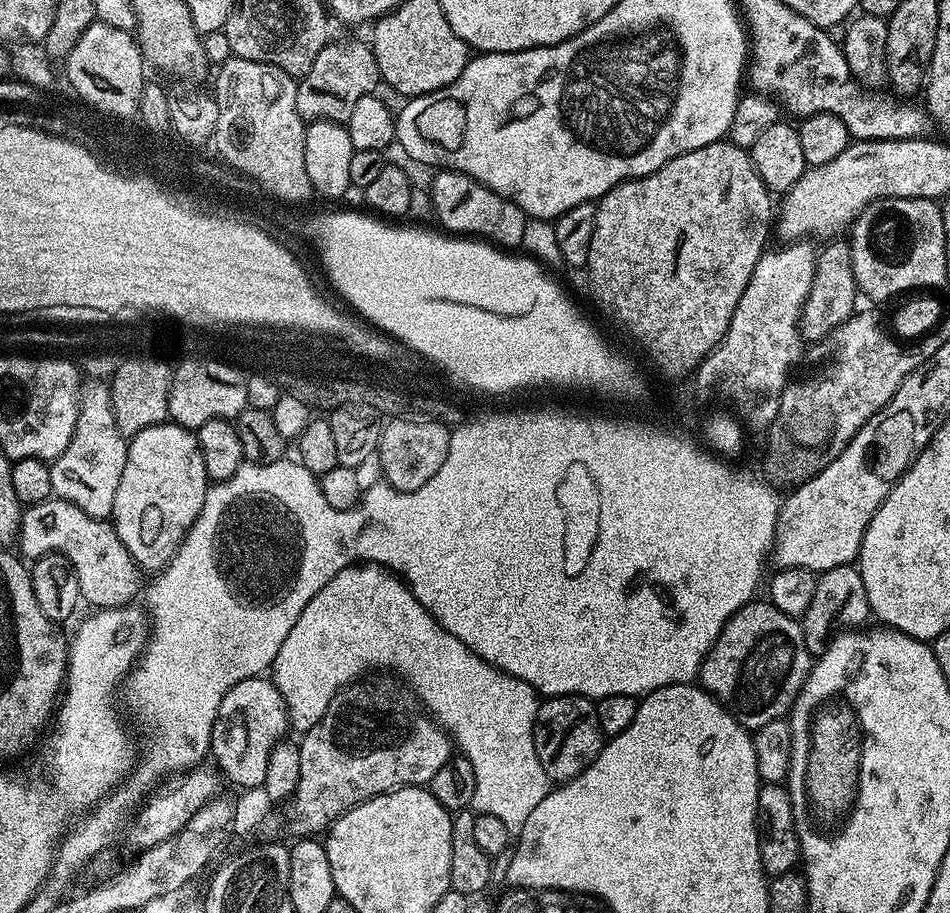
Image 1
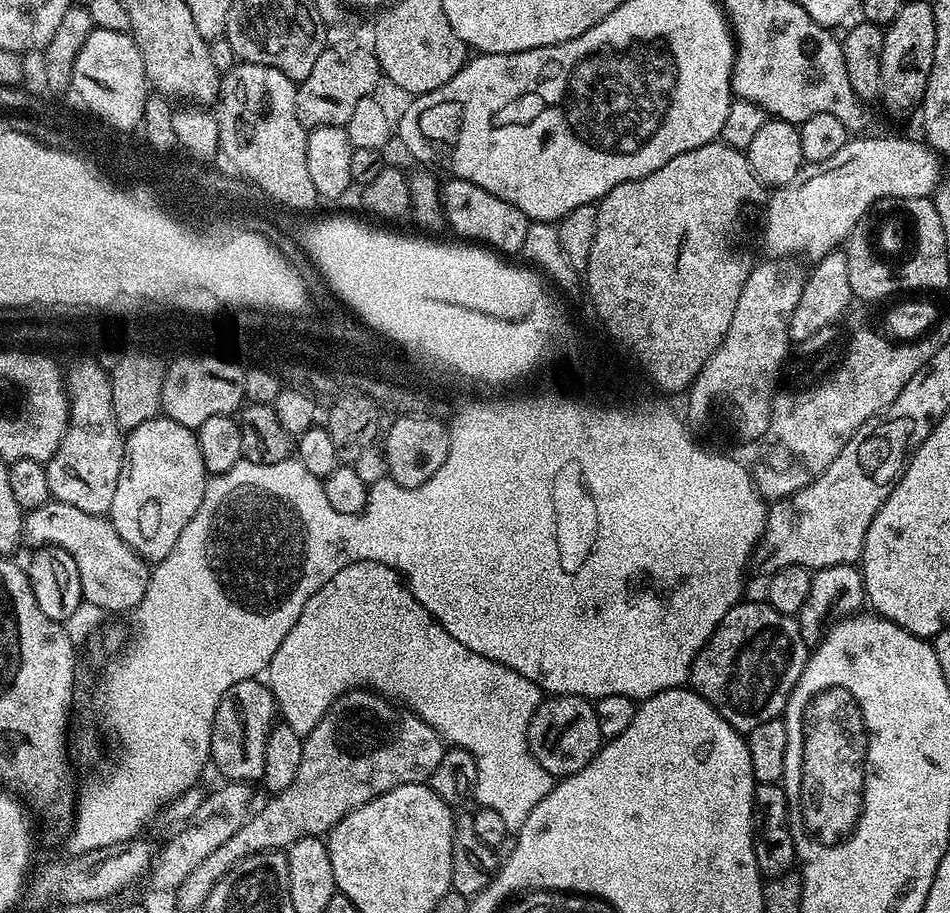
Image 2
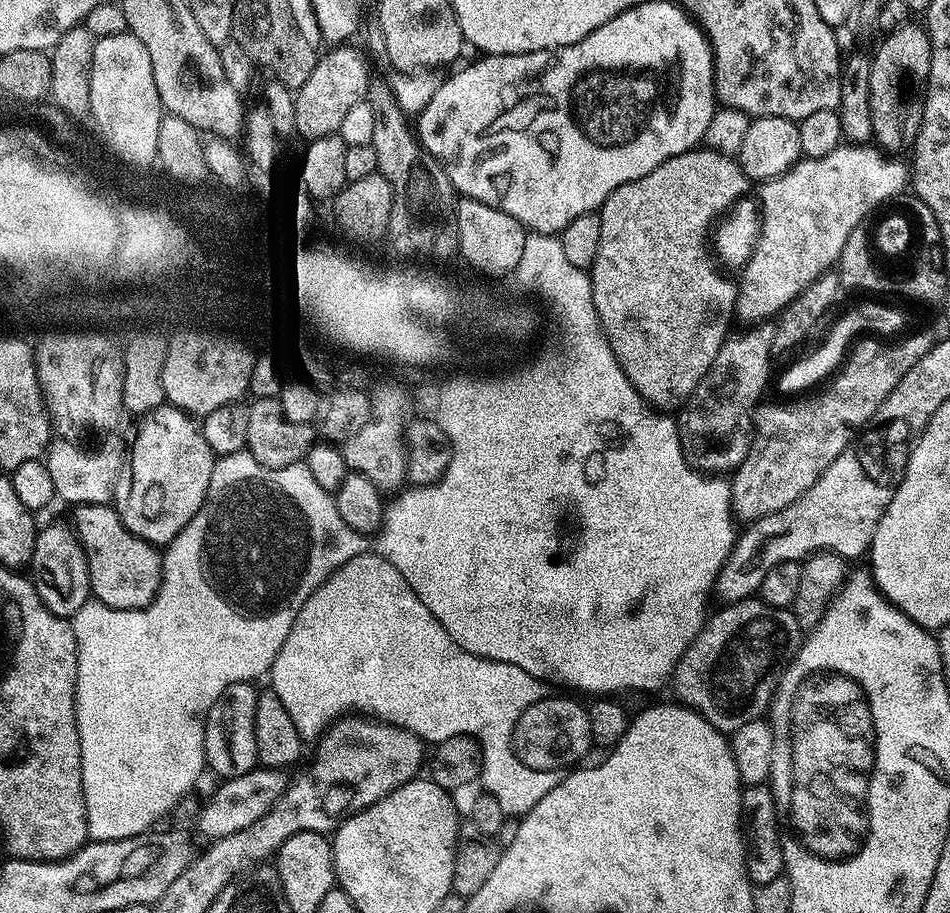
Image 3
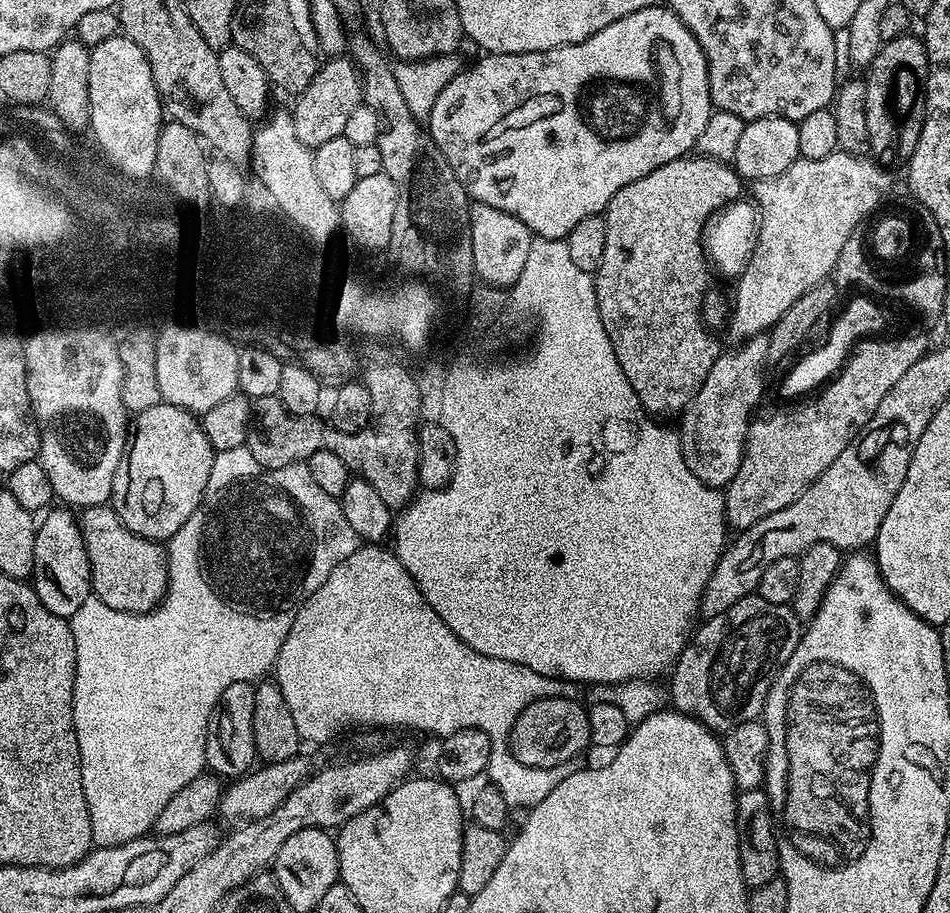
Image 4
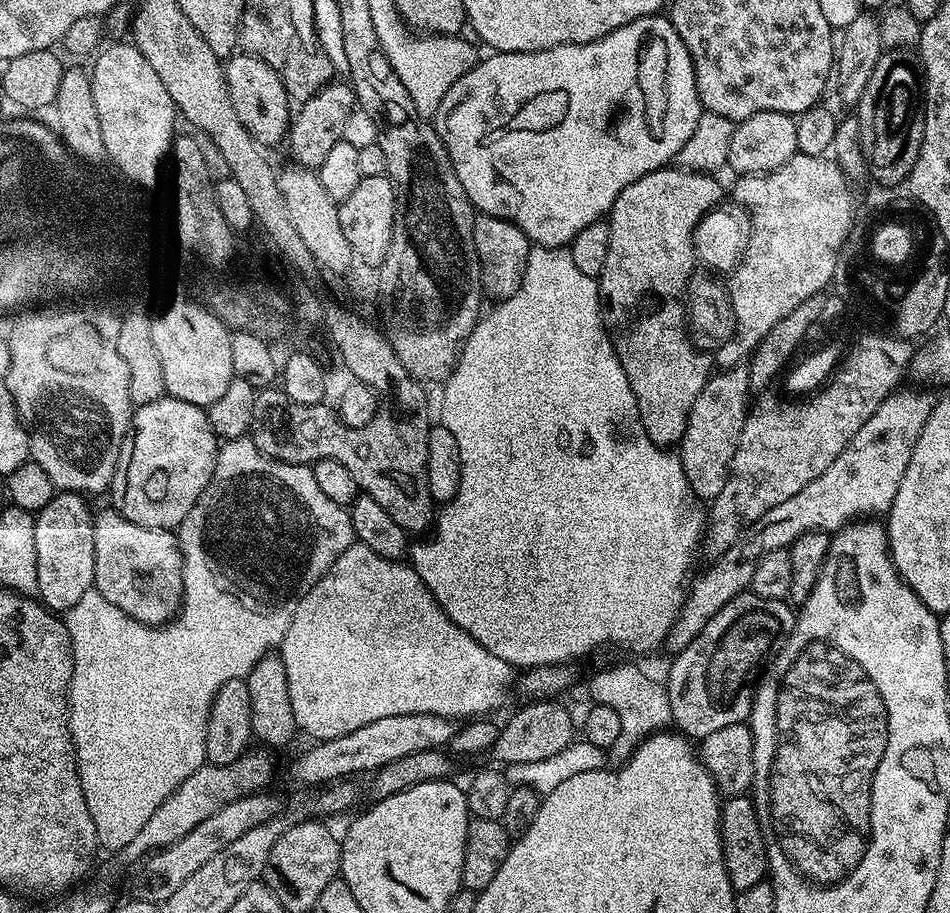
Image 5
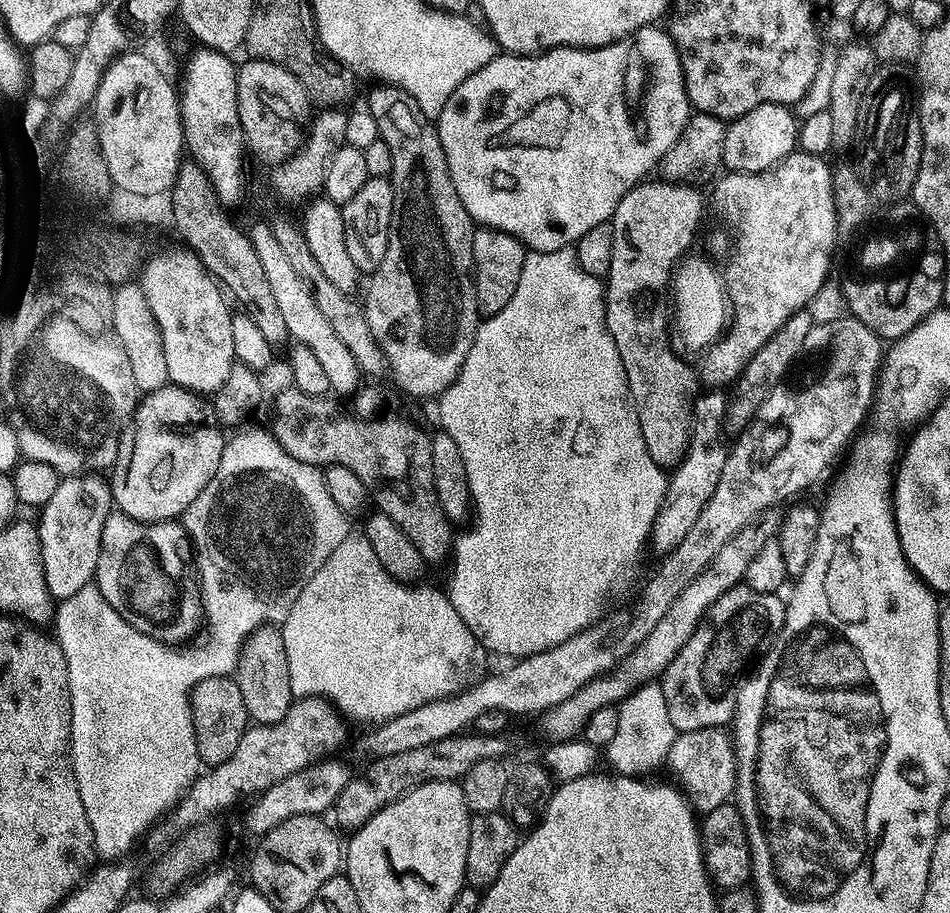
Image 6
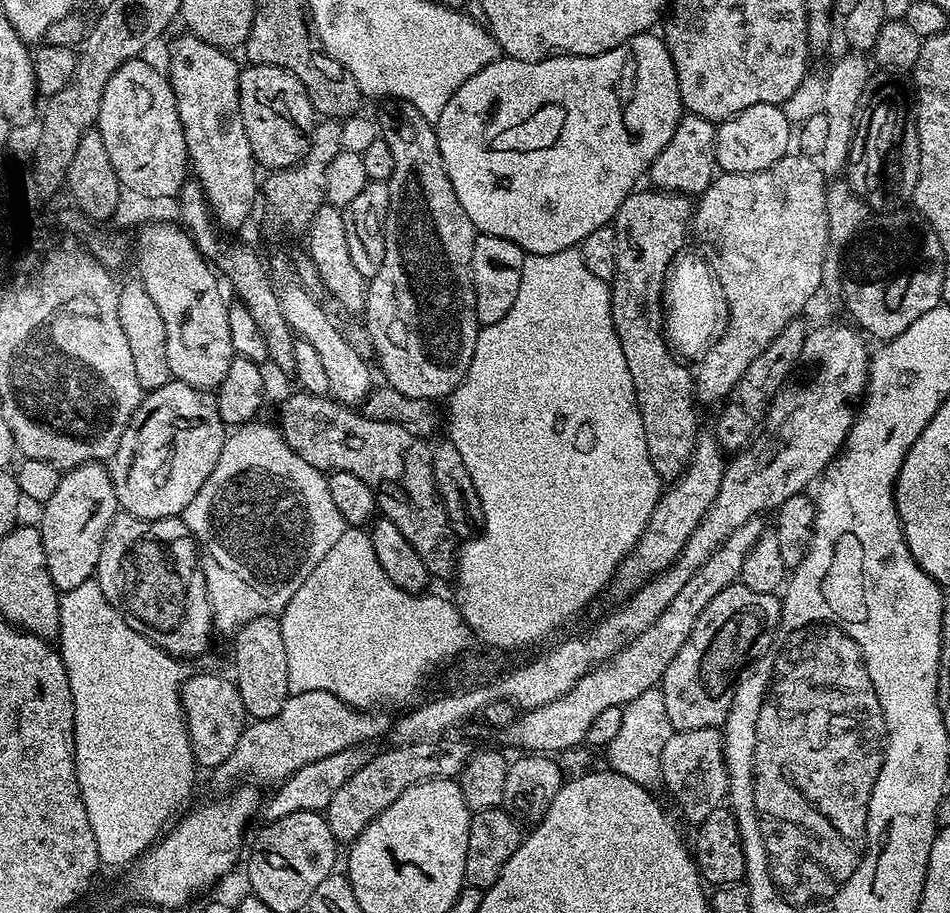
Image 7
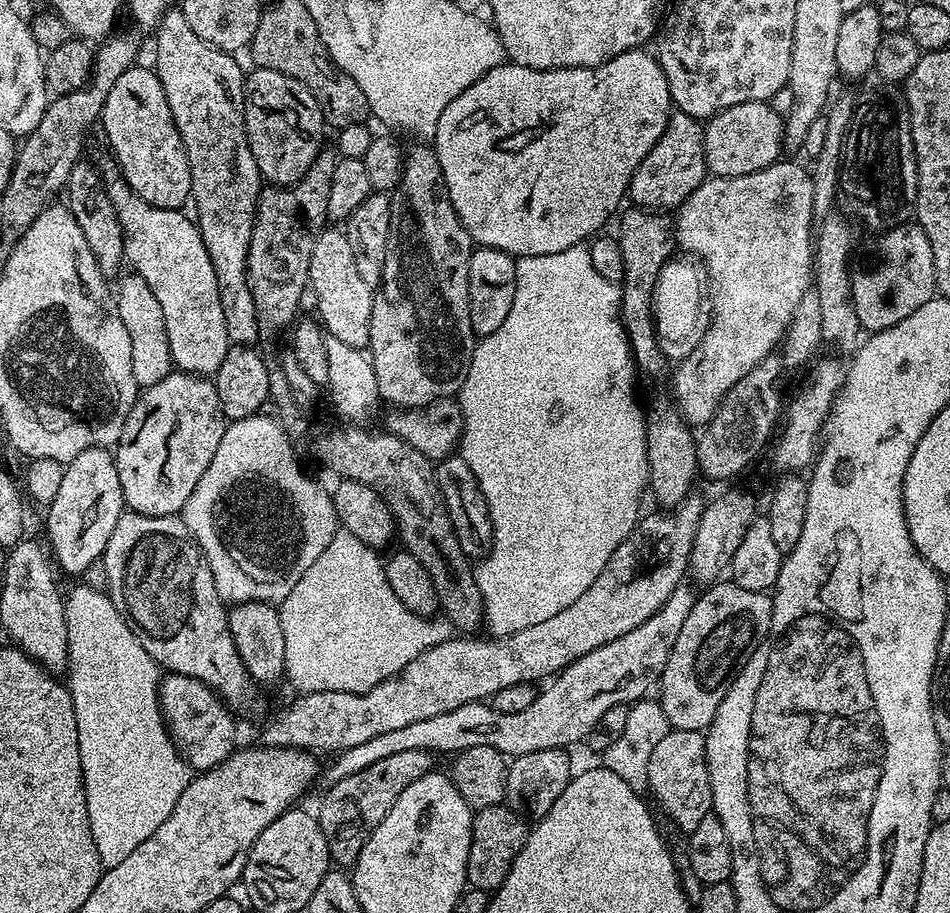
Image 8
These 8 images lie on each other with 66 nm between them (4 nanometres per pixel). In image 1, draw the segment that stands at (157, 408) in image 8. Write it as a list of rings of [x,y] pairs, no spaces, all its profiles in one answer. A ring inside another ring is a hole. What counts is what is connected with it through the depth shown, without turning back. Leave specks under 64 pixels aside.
[[[165,422],[150,426],[128,440],[126,467],[122,470],[122,482],[118,482],[118,494],[114,494],[114,510],[110,520],[118,538],[122,538],[126,550],[141,570],[155,574],[168,567],[190,526],[198,518],[209,487],[206,462],[202,462],[202,450],[195,431],[181,424]]]

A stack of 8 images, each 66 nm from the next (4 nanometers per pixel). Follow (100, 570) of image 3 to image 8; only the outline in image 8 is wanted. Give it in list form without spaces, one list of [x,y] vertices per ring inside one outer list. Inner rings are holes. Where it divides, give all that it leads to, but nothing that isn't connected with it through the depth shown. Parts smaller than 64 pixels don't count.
[[[131,510],[124,511],[106,544],[102,569],[108,597],[120,609],[140,647],[156,660],[161,669],[198,678],[198,682],[210,686],[233,710],[246,707],[255,698],[254,681],[248,675],[228,629],[225,601],[218,594],[203,550],[196,545],[179,515],[143,516]]]

